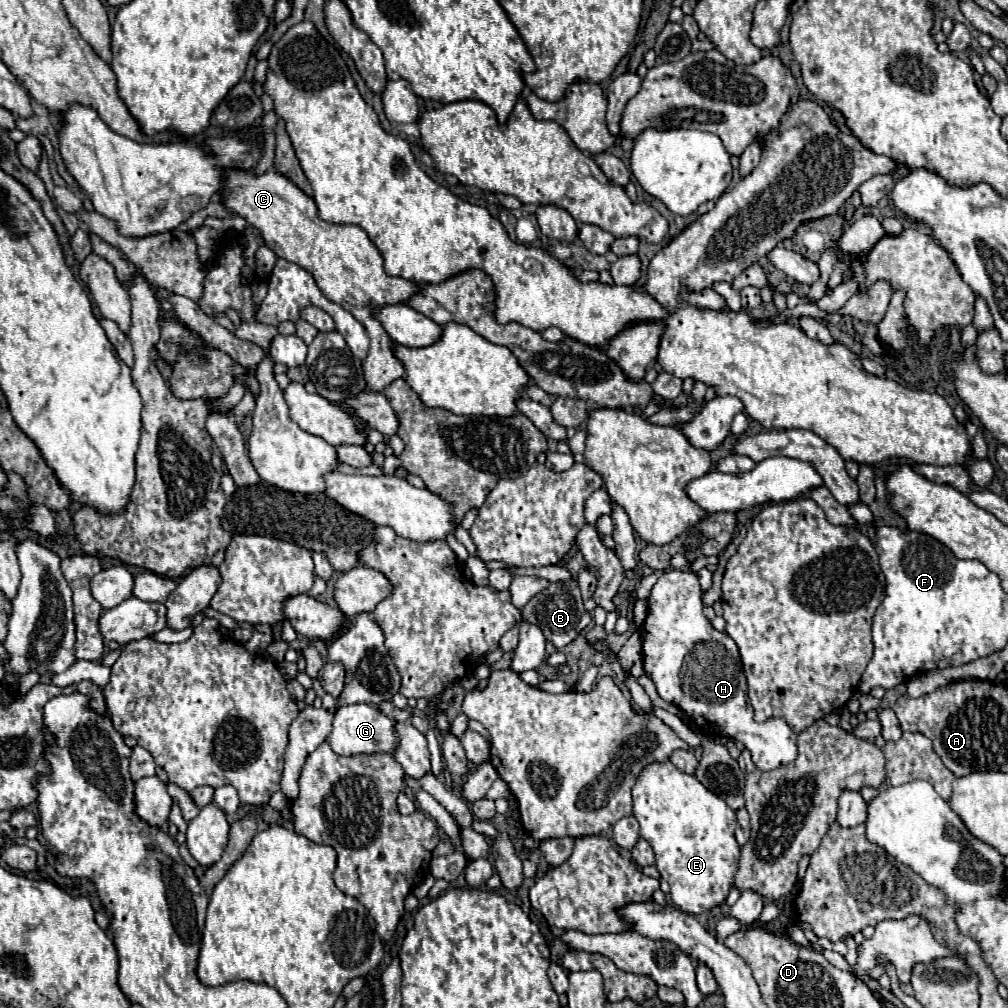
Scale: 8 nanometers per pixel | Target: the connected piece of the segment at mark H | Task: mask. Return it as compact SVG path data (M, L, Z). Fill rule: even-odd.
M670 568L654 584L644 622L642 654L646 676L654 680L660 698L684 710L700 730L742 742L760 770L776 770L796 760L796 734L784 720L770 718L762 724L754 720L738 646L726 632L714 630L704 616L702 590L694 572Z

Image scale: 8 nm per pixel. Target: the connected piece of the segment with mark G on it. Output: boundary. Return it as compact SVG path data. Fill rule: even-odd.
M350 704L350 706L340 706L336 710L328 744L340 756L356 756L356 754L374 754L374 752L394 752L398 738L394 734L394 720L378 712L376 706Z

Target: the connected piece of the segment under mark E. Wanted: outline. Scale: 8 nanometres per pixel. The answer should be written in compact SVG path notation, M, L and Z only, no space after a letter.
M670 760L648 764L642 768L636 784L632 788L634 798L634 818L640 824L640 836L652 846L656 854L656 868L660 876L670 884L672 904L688 914L702 914L726 902L732 888L732 880L738 872L740 846L734 838L736 830L736 812L728 808L726 800L706 790L694 774L680 772Z

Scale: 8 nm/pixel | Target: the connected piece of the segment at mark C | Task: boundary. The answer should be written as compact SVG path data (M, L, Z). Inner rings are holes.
M230 170L226 172L226 190L222 194L226 208L258 228L264 244L278 258L286 258L308 270L328 300L340 304L364 324L370 336L370 352L362 364L366 388L372 392L384 392L394 380L404 378L406 372L392 352L392 340L380 322L372 318L372 310L386 304L406 302L418 288L414 282L384 272L382 256L368 234L360 226L332 224L318 218L314 200L278 172L254 176L252 172Z

